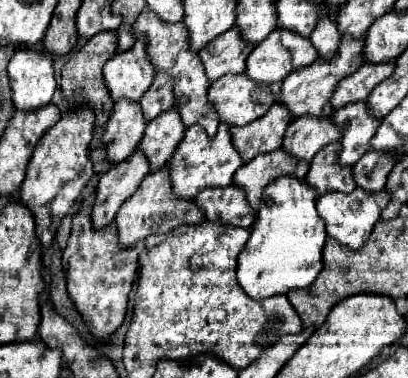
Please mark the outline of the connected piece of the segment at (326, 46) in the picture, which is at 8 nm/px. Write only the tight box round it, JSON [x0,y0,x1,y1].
[311,18,339,58]

